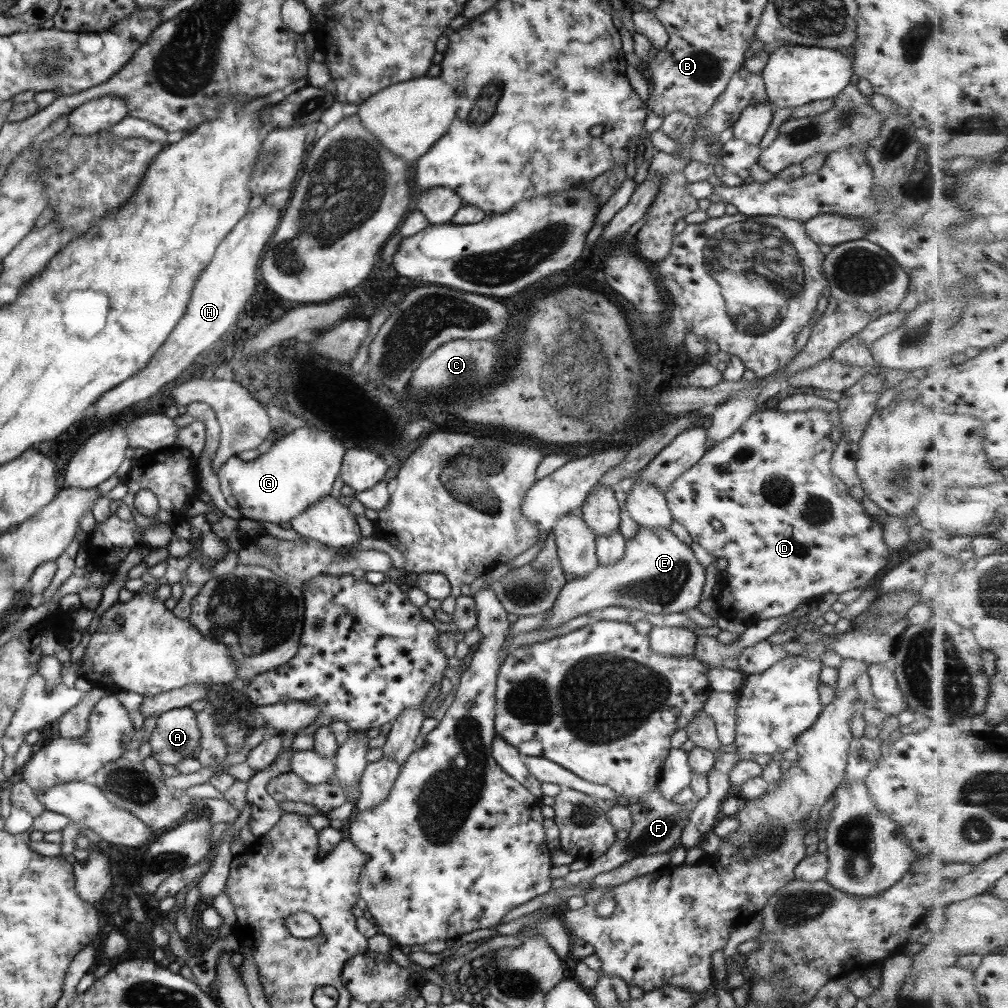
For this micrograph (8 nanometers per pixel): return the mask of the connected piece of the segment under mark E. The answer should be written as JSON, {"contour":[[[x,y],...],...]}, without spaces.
{"contour":[[[638,527],[632,537],[624,539],[624,553],[617,562],[597,565],[582,577],[565,581],[559,589],[552,607],[546,611],[545,622],[537,631],[557,631],[557,627],[567,621],[608,606],[620,606],[631,610],[642,610],[651,614],[669,614],[683,612],[697,606],[705,576],[704,567],[695,559],[688,544],[681,542],[668,528],[648,529]]]}

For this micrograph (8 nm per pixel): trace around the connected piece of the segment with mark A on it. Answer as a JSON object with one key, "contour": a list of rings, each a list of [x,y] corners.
{"contour":[[[189,707],[167,710],[156,717],[156,723],[146,740],[151,747],[150,757],[159,764],[176,766],[183,758],[193,758],[199,750],[201,731],[196,714]]]}

